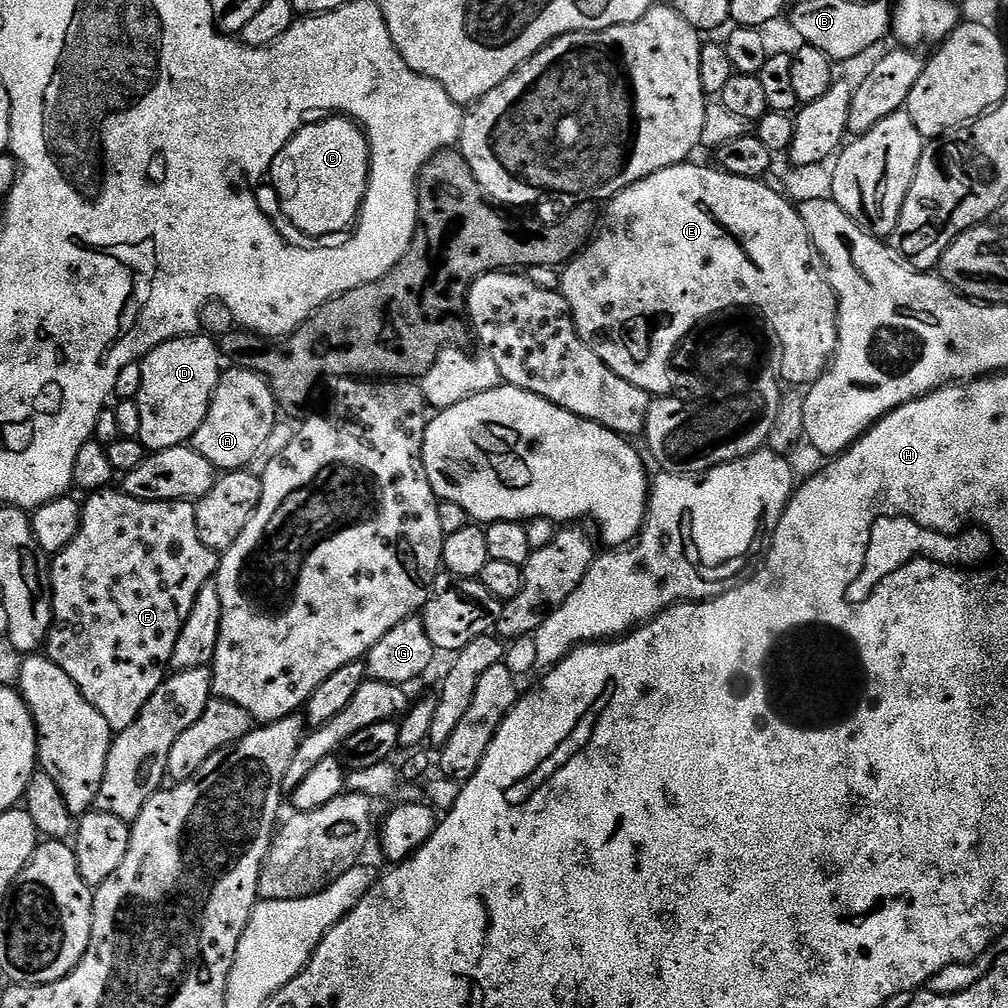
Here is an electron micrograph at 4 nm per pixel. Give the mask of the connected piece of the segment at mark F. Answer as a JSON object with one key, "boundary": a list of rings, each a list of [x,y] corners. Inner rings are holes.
{"boundary":[[[105,490],[103,492],[91,493],[83,501],[82,511],[80,514],[80,529],[74,538],[74,542],[70,542],[70,546],[66,546],[66,550],[55,553],[54,559],[50,564],[52,574],[52,631],[48,633],[46,641],[46,655],[48,659],[53,660],[55,664],[62,670],[66,670],[66,674],[70,678],[70,682],[74,682],[74,686],[78,686],[80,693],[86,698],[86,702],[90,702],[90,706],[94,706],[94,710],[98,710],[98,714],[102,714],[102,718],[106,718],[106,722],[112,727],[113,733],[126,730],[126,726],[130,726],[138,718],[138,714],[142,710],[142,706],[146,706],[146,702],[150,702],[150,698],[154,694],[154,690],[158,690],[158,686],[165,680],[166,673],[169,671],[172,663],[172,655],[174,654],[174,642],[178,642],[178,634],[182,634],[182,626],[186,622],[186,618],[190,614],[190,610],[194,606],[194,602],[198,598],[198,590],[202,590],[202,586],[206,586],[216,575],[216,569],[220,566],[221,553],[210,550],[210,546],[206,546],[206,542],[202,542],[202,538],[198,538],[198,522],[196,521],[196,505],[191,500],[139,500],[133,496],[128,496],[122,490]]]}

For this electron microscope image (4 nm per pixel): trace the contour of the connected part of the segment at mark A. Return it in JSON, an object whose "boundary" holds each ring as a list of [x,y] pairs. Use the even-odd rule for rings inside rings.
{"boundary":[[[232,368],[221,371],[206,418],[193,434],[191,447],[217,470],[244,470],[262,450],[278,421],[278,405],[267,379],[259,371]]]}

